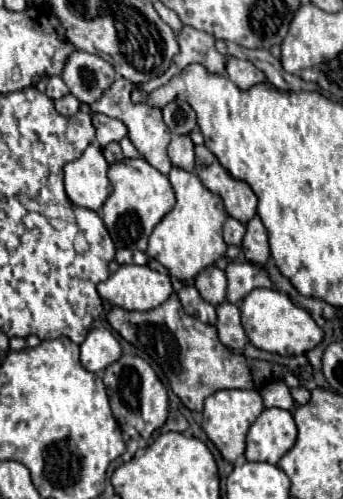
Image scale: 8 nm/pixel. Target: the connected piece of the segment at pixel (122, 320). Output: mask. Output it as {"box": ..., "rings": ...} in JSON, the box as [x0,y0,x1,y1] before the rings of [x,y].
{"box":[107,294,283,412],"rings":[[[171,294],[161,306],[147,312],[129,312],[113,306],[107,314],[107,322],[117,330],[127,342],[147,354],[163,368],[171,390],[181,398],[181,402],[193,410],[201,412],[203,402],[217,390],[223,388],[249,388],[259,390],[265,382],[281,378],[283,366],[271,366],[265,360],[251,360],[243,354],[229,352],[217,338],[217,330],[211,324],[203,324],[193,316],[185,314],[177,294]]]}

